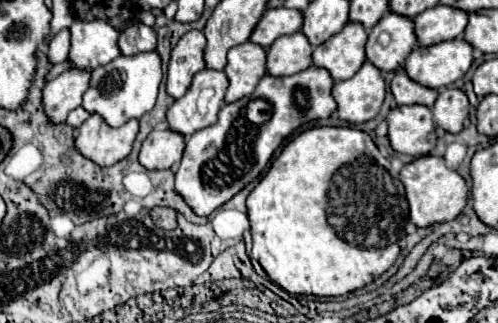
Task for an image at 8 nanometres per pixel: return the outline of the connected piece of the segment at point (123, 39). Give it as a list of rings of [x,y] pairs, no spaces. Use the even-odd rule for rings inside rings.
[[[134,23],[126,27],[118,37],[118,47],[122,55],[136,55],[156,49],[156,31],[144,23]]]

